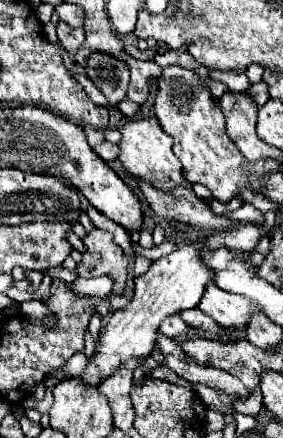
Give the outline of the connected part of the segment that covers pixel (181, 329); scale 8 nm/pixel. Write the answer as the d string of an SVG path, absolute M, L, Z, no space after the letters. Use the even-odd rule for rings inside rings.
M174 316L166 318L160 326L160 332L166 334L168 338L186 338L186 336L190 336L190 330L192 328L182 318L174 318Z

